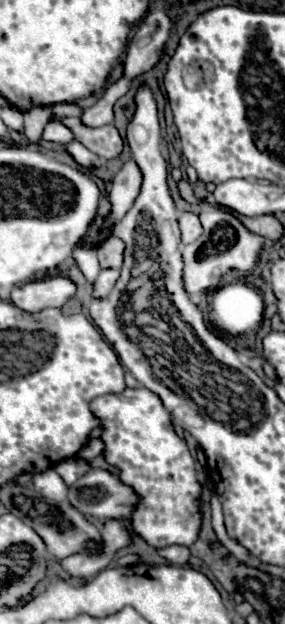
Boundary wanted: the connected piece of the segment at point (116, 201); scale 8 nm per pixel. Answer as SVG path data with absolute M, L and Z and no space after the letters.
M126 162L122 166L122 170L114 176L112 182L112 190L110 190L110 212L104 216L104 232L110 236L114 224L118 224L124 214L128 212L128 208L132 208L138 192L140 192L140 184L142 184L142 176L140 176L140 168L136 168L136 164Z

